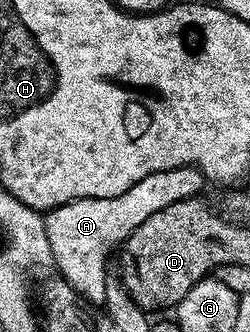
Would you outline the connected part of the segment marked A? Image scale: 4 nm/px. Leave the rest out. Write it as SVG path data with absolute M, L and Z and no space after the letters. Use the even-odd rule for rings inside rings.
M186 165L183 168L163 169L147 175L140 183L129 187L119 196L70 201L50 210L44 216L44 225L52 262L58 267L56 270L88 304L104 306L105 283L109 276L107 261L111 249L113 251L118 248L133 230L157 211L164 210L175 202L198 196L206 183L206 177L198 168Z

